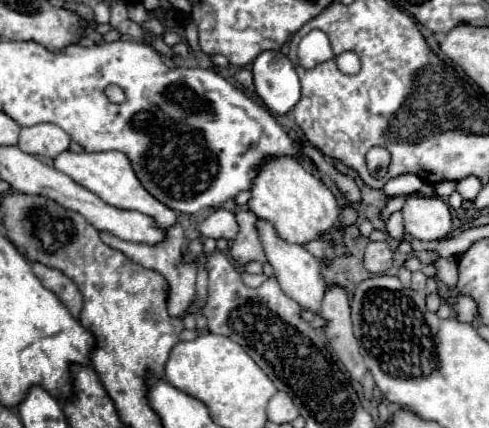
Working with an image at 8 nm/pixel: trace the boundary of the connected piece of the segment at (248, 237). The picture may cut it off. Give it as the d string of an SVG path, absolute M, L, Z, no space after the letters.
M237 211L235 216L239 223L239 233L231 247L233 261L241 267L249 261L265 263L265 251L257 231L257 217L251 211Z

